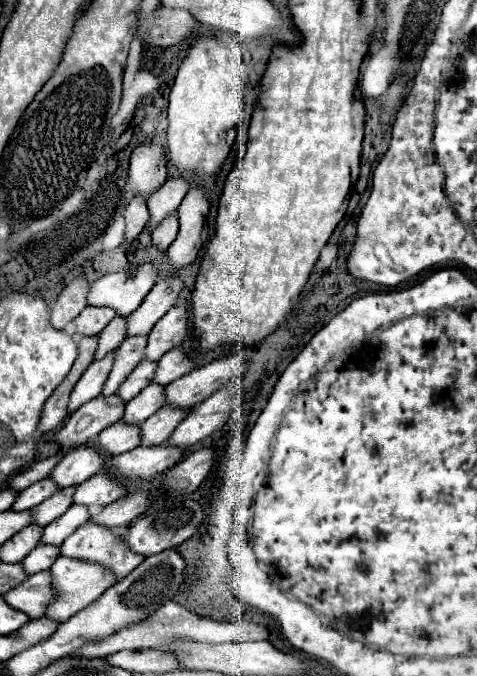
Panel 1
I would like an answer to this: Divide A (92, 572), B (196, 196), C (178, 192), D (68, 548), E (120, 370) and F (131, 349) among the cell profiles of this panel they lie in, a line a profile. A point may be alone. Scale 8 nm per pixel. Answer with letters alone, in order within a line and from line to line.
A
B
C
D
E F

